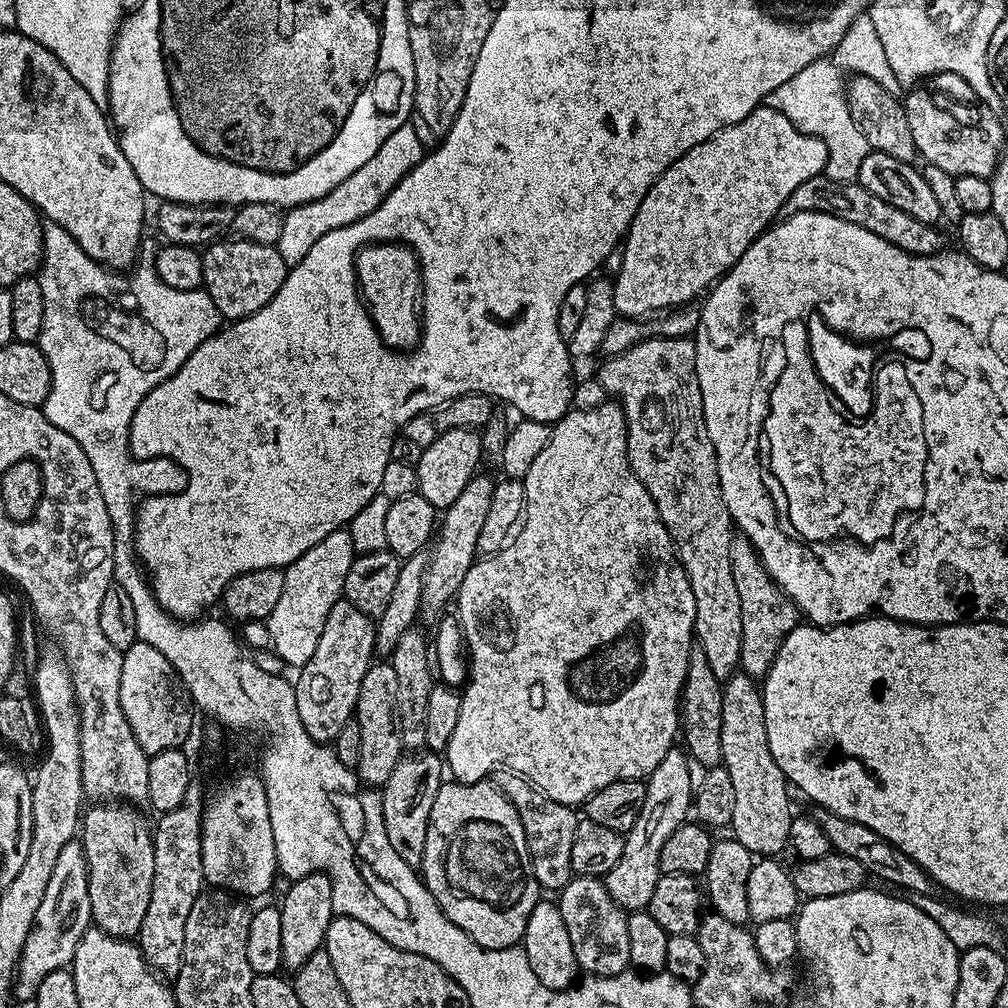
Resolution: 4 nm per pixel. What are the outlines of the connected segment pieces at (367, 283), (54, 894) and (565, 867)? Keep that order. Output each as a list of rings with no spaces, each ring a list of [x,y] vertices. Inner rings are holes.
[[[399,242],[367,244],[356,256],[356,286],[381,342],[397,350],[415,348],[422,331],[422,289],[420,263],[412,249]]]
[[[74,838],[66,846],[62,846],[62,854],[58,854],[58,862],[54,862],[50,886],[46,886],[46,895],[42,898],[42,906],[38,906],[34,927],[24,943],[14,981],[14,996],[17,1001],[31,1001],[38,986],[42,986],[42,978],[46,978],[46,974],[54,974],[54,970],[71,965],[78,942],[91,924],[86,854],[79,839]]]
[[[501,770],[495,773],[494,783],[500,793],[514,806],[526,834],[526,846],[532,859],[532,873],[541,889],[548,894],[559,894],[574,877],[570,866],[570,846],[574,846],[574,830],[578,823],[573,809],[554,802],[517,772]]]

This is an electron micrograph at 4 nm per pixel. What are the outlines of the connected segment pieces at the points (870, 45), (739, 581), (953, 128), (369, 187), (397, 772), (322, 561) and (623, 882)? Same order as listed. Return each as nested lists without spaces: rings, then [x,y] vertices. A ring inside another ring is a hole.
[[[867,14],[859,16],[854,26],[846,30],[842,42],[832,53],[823,56],[821,60],[815,60],[810,66],[806,66],[806,70],[798,70],[798,74],[794,74],[790,82],[782,82],[782,86],[778,86],[778,90],[768,96],[766,104],[767,107],[786,114],[786,118],[790,118],[790,122],[794,122],[798,130],[822,138],[822,142],[826,142],[828,161],[823,175],[838,182],[852,182],[859,177],[862,158],[866,158],[870,149],[866,134],[862,134],[862,130],[854,126],[854,118],[850,118],[844,72],[869,76],[881,81],[889,90],[897,87],[894,70],[882,50],[882,41],[878,39],[878,29]]]
[[[742,534],[733,535],[730,562],[734,566],[734,586],[738,586],[738,602],[742,606],[742,646],[740,668],[753,678],[767,676],[786,634],[798,626],[796,603],[787,596],[760,565],[754,546]]]
[[[912,92],[902,100],[906,110],[906,122],[910,122],[910,134],[914,138],[919,159],[924,164],[938,166],[938,170],[946,170],[946,174],[951,176],[965,176],[974,174],[975,176],[991,177],[996,169],[996,164],[1000,160],[1001,152],[1005,151],[1004,144],[1004,124],[996,117],[997,113],[992,110],[984,110],[984,113],[977,118],[973,124],[963,124],[954,113],[942,105],[936,104],[936,100],[928,92]]]
[[[410,123],[403,124],[386,138],[382,146],[378,148],[378,153],[370,158],[364,166],[360,166],[346,181],[339,183],[340,188],[340,212],[324,212],[324,202],[316,199],[312,203],[300,204],[298,207],[289,209],[284,215],[282,232],[278,242],[274,245],[286,262],[288,267],[300,264],[305,258],[310,247],[318,242],[322,235],[339,226],[350,225],[358,218],[365,217],[370,211],[377,208],[386,198],[390,190],[396,188],[406,173],[423,159],[425,148],[420,141]]]
[[[421,750],[405,755],[394,766],[394,774],[382,786],[382,818],[386,826],[386,838],[394,846],[394,854],[412,868],[419,869],[424,862],[426,830],[430,822],[430,810],[434,810],[434,798],[442,783],[442,760],[431,750]]]
[[[341,530],[326,534],[318,546],[310,546],[306,554],[283,569],[282,595],[278,597],[274,610],[270,610],[266,623],[272,648],[289,669],[299,670],[314,658],[318,638],[322,638],[322,626],[326,626],[326,614],[330,614],[332,607],[343,597],[346,574],[357,555],[351,534]]]
[[[673,746],[666,758],[658,762],[646,781],[646,802],[642,802],[642,814],[638,814],[638,822],[623,833],[622,858],[618,858],[614,870],[602,878],[610,898],[626,913],[647,909],[654,886],[658,886],[662,875],[662,846],[666,846],[666,838],[670,838],[670,834],[674,834],[674,830],[678,830],[678,826],[685,823],[693,811],[694,785],[690,782],[689,759],[687,751]]]

